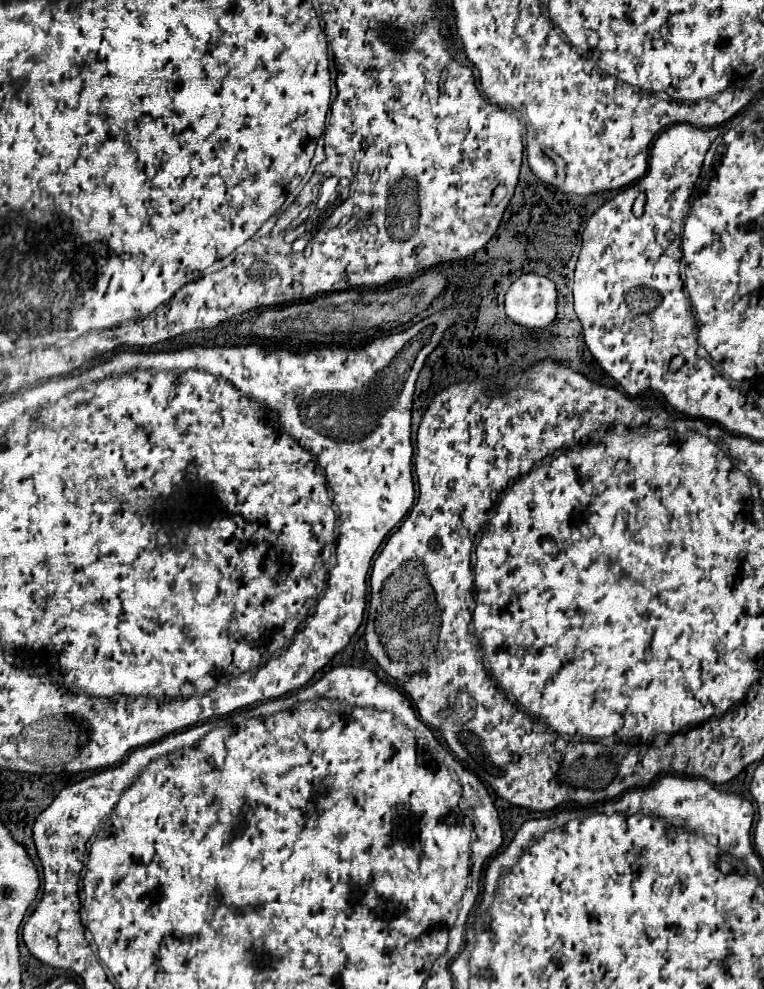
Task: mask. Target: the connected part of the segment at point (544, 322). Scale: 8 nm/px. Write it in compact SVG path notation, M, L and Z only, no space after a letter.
M522 275L506 293L506 315L524 327L548 327L556 317L558 293L548 277Z

